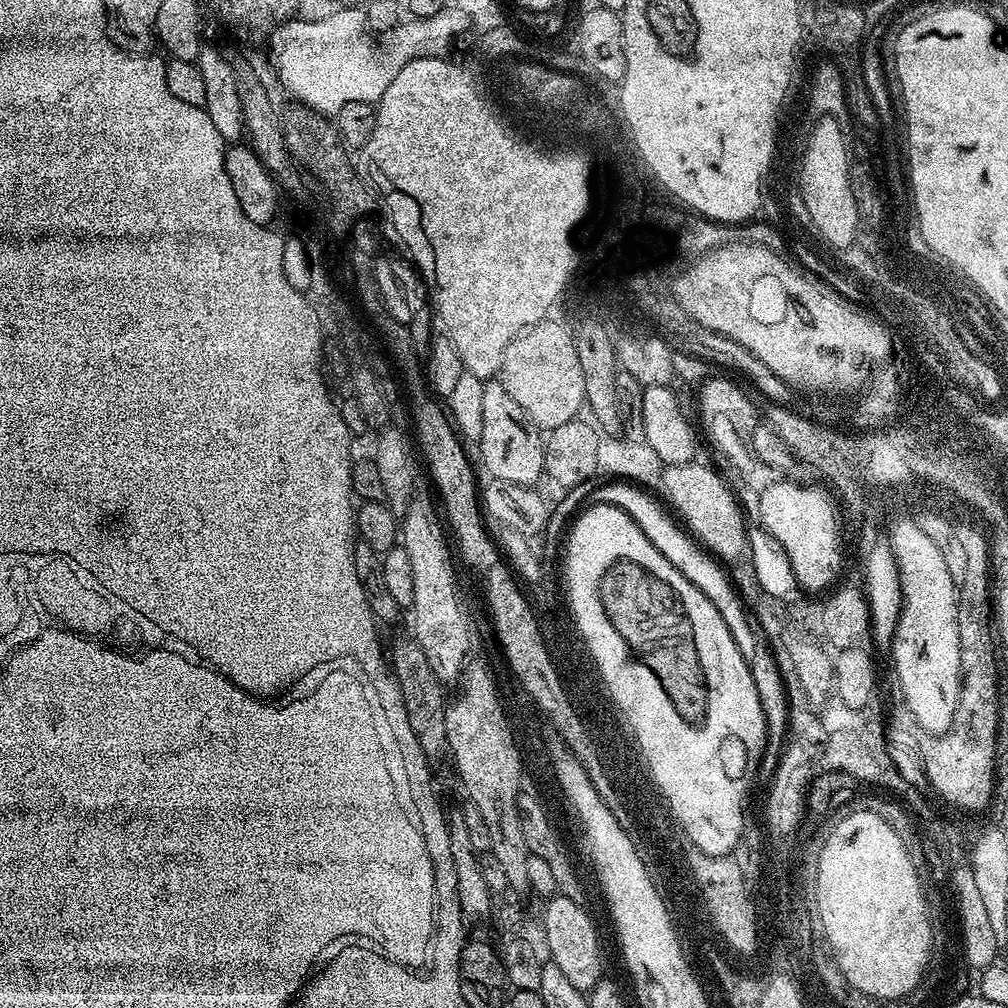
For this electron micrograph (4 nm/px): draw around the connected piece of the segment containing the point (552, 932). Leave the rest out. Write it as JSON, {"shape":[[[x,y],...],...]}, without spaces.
{"shape":[[[556,894],[547,901],[548,904],[544,908],[544,940],[548,943],[547,955],[550,957],[551,963],[557,964],[562,969],[562,974],[566,974],[572,985],[578,986],[578,990],[585,994],[591,993],[597,982],[602,979],[600,972],[600,958],[602,962],[602,949],[598,942],[597,921],[594,916],[587,912],[584,904],[573,902],[570,898]]]}

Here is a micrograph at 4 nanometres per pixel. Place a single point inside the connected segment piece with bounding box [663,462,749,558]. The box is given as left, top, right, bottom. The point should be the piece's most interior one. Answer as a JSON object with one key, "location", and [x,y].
{"location":[719,526]}

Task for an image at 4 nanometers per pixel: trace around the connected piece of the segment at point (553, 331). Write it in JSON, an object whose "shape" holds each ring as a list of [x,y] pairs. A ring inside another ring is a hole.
{"shape":[[[545,318],[539,324],[533,324],[525,332],[513,338],[504,351],[504,361],[500,367],[498,378],[510,390],[514,402],[526,410],[533,424],[541,430],[551,430],[562,426],[562,422],[570,422],[581,415],[580,407],[585,407],[584,375],[582,362],[578,362],[578,350],[574,346],[571,327],[567,323],[559,324],[553,318]]]}

